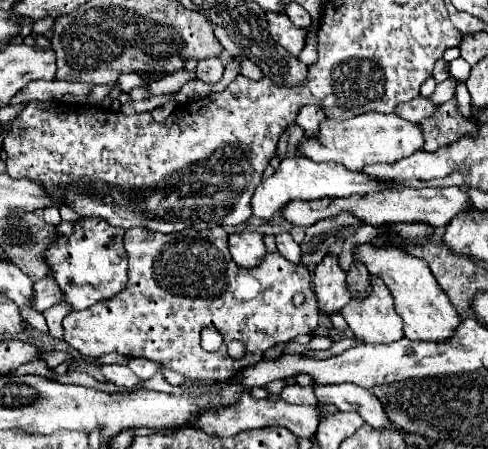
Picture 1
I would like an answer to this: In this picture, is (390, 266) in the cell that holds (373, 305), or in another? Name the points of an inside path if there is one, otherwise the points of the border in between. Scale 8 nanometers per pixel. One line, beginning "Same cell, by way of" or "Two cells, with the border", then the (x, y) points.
Two cells, with the border (371, 276), (380, 277), (390, 289), (396, 312), (403, 320), (405, 337)

